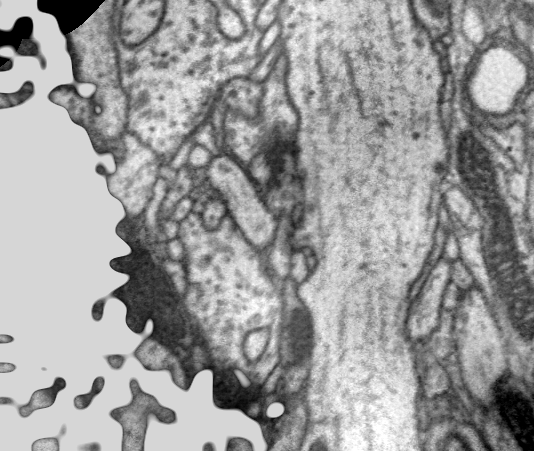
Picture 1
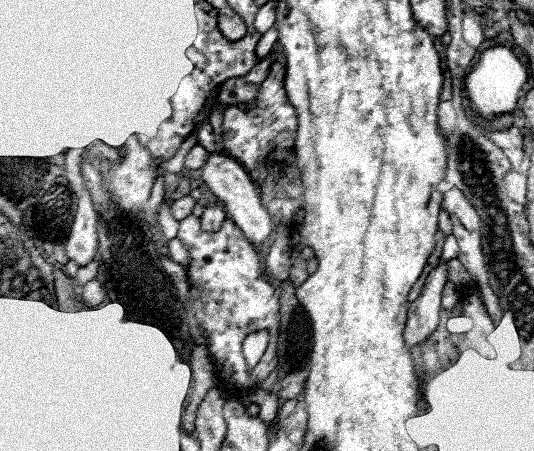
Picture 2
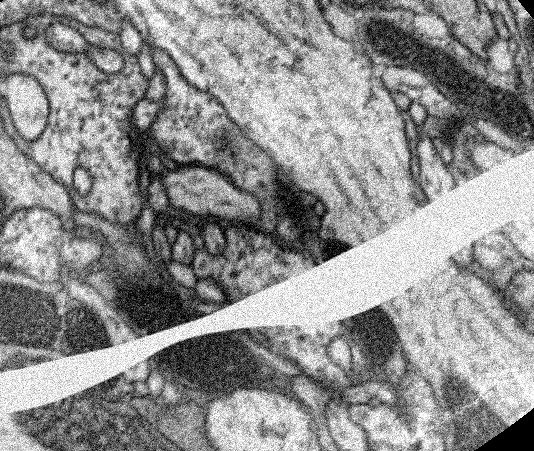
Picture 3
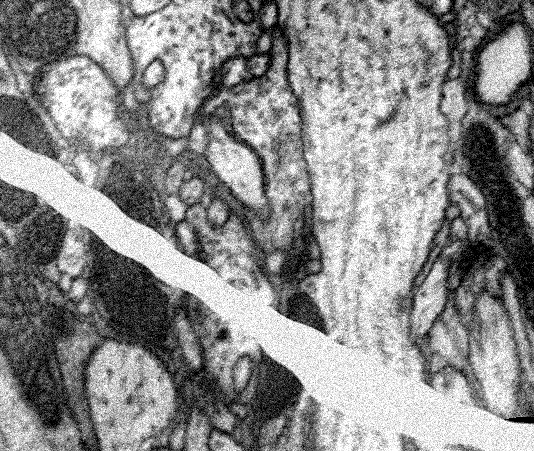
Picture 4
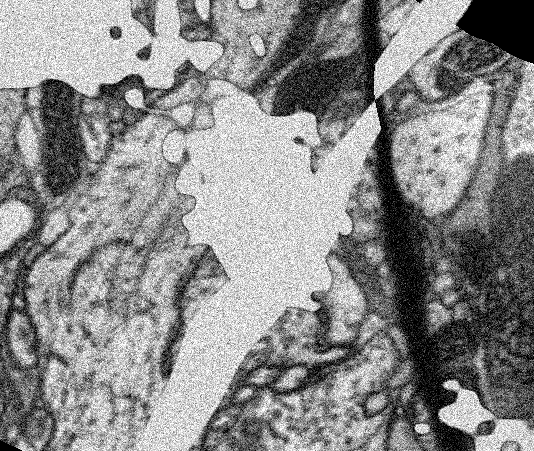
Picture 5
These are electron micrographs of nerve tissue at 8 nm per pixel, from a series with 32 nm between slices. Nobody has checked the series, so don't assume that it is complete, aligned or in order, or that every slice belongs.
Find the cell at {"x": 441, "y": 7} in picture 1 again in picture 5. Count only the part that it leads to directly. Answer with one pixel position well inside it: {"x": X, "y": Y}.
{"x": 21, "y": 339}

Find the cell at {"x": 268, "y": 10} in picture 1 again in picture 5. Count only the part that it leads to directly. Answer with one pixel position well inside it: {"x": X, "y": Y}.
{"x": 222, "y": 419}

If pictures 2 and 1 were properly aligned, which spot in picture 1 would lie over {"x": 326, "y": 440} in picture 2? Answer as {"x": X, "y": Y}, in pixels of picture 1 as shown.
{"x": 326, "y": 440}

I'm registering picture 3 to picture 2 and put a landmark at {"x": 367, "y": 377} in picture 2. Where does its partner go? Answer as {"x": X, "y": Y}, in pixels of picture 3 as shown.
{"x": 449, "y": 311}

